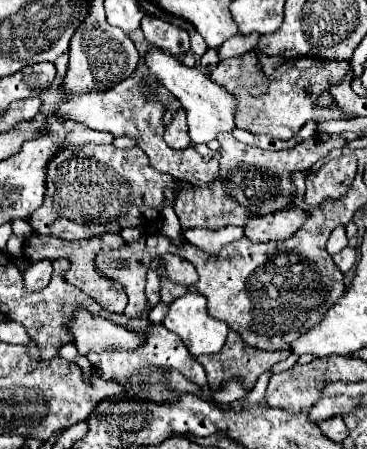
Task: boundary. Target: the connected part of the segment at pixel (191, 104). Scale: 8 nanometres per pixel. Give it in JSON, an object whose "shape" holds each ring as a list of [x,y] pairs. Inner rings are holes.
{"shape":[[[149,45],[145,49],[143,57],[145,57],[145,65],[147,65],[149,75],[153,75],[159,83],[163,83],[181,101],[181,105],[185,107],[187,121],[189,121],[189,137],[191,137],[193,143],[209,143],[219,133],[235,129],[233,111],[235,111],[237,101],[221,85],[213,83],[207,77],[207,73],[203,73],[203,71],[199,71],[195,67],[185,67],[179,59],[171,57],[165,51],[159,51],[159,47],[153,47],[153,45]]]}

